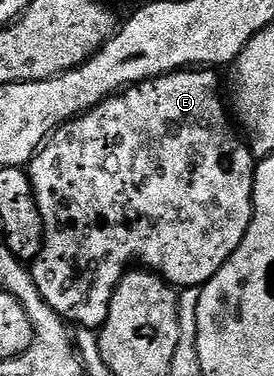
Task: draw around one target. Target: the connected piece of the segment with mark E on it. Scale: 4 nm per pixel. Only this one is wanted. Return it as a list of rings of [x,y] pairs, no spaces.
[[[192,67],[181,69],[178,73],[166,73],[163,77],[150,77],[139,85],[128,85],[114,97],[106,97],[88,113],[82,113],[81,116],[60,125],[43,148],[31,158],[29,176],[43,224],[43,249],[30,266],[30,272],[45,303],[49,303],[49,307],[53,307],[53,311],[57,311],[57,315],[72,326],[92,331],[102,329],[119,281],[136,263],[152,273],[158,273],[164,281],[180,290],[199,289],[209,279],[213,279],[217,271],[221,271],[223,264],[245,239],[247,228],[251,225],[257,161],[252,157],[246,140],[237,132],[229,116],[224,94],[223,97],[219,94],[219,77],[215,73],[218,72],[211,67]]]

